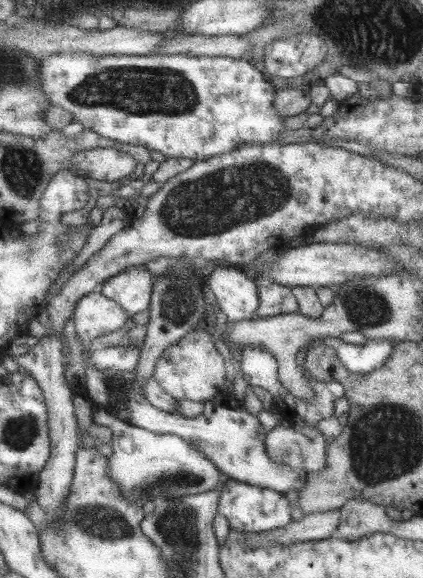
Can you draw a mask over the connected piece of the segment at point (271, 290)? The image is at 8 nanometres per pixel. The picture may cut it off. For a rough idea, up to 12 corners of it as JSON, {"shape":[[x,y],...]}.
{"shape":[[260,277],[257,317],[300,312],[294,287]]}

